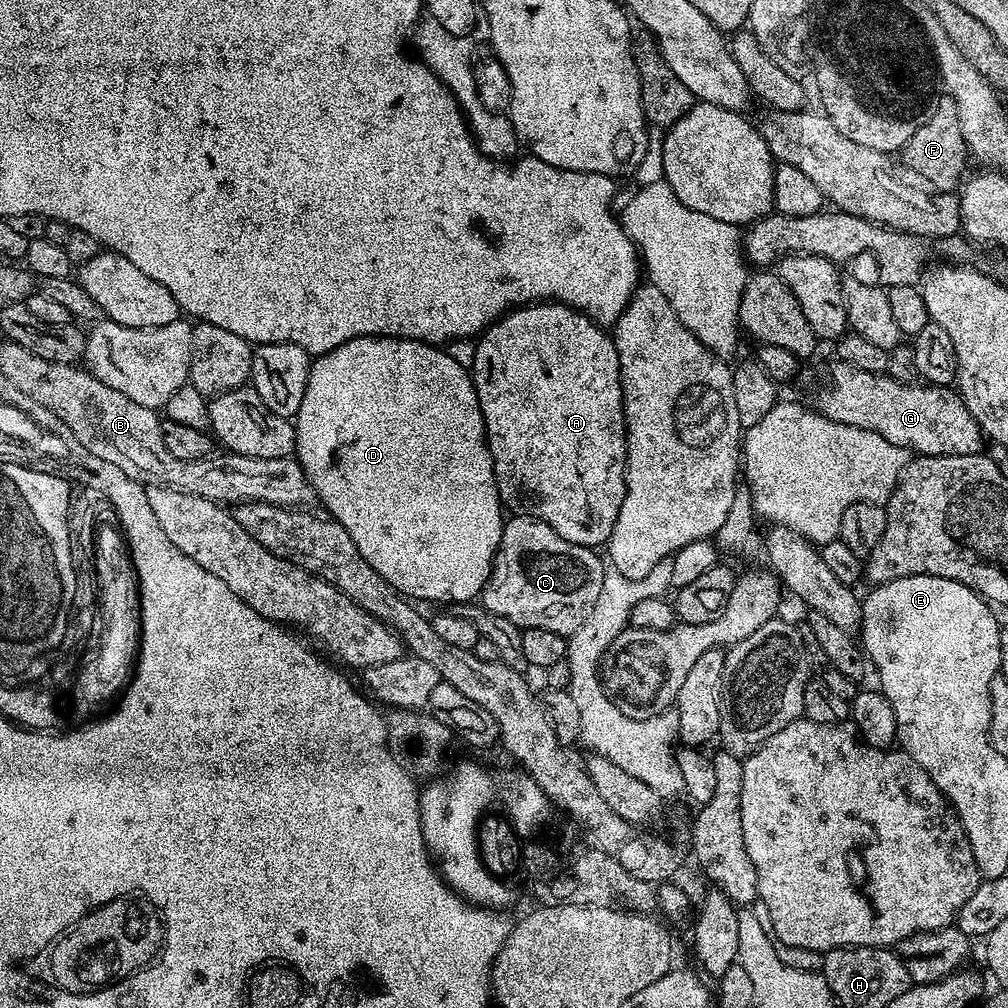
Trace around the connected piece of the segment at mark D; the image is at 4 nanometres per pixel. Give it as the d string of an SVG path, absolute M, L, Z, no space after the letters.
M359 336L342 342L334 350L315 357L306 382L306 394L294 417L296 425L296 450L294 459L300 463L310 486L316 491L316 500L354 538L358 554L370 562L374 570L395 588L401 596L413 601L433 600L436 606L455 606L475 601L484 591L484 583L492 572L492 561L500 548L500 539L506 519L500 502L500 491L488 449L488 436L484 432L482 406L474 390L471 371L464 368L443 347L425 344L423 340L406 340L403 336Z

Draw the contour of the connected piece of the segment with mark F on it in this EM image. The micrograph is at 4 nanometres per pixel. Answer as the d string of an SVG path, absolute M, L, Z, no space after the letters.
M947 94L937 99L932 110L932 117L925 125L918 126L914 134L910 134L910 142L898 152L908 168L913 168L929 189L938 192L955 193L965 179L964 167L970 164L970 153L966 146L966 138L962 138L962 122L958 122L958 106Z

